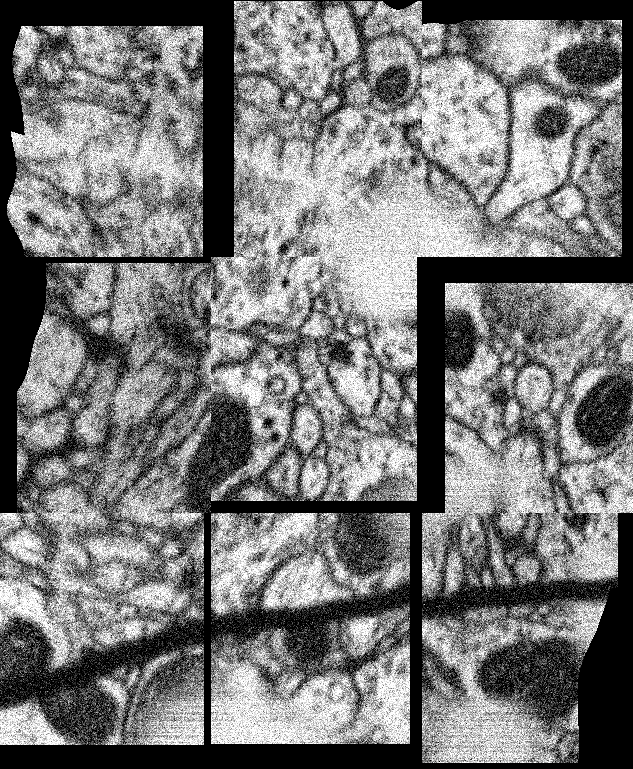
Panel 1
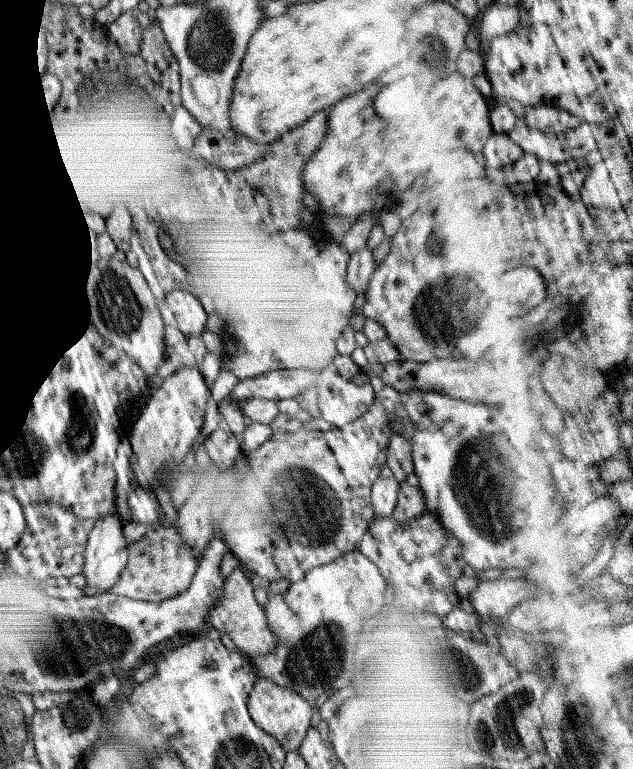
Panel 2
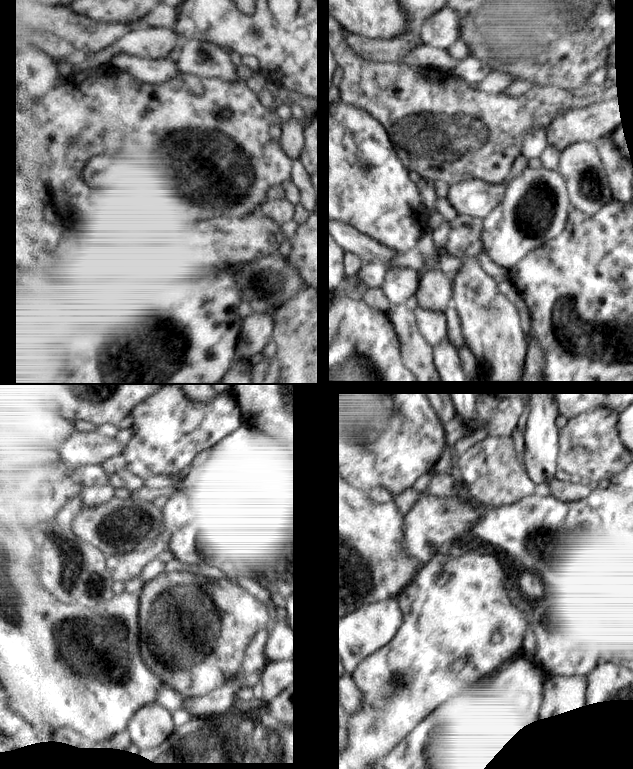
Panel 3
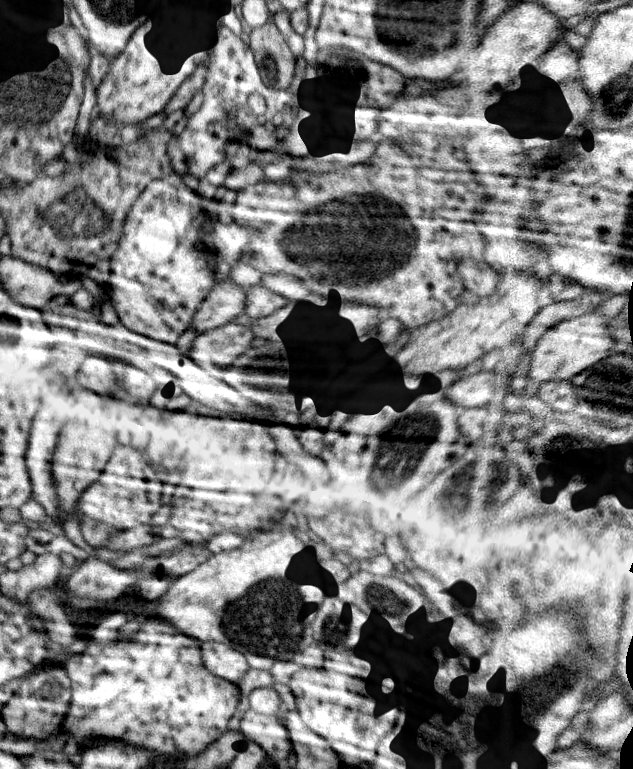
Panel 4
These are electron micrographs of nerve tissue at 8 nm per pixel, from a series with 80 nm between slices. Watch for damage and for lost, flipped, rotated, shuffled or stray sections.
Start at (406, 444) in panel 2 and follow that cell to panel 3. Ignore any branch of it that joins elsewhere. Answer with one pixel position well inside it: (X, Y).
(255, 330)

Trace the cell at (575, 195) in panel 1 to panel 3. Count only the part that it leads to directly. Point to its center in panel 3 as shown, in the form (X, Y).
(440, 31)

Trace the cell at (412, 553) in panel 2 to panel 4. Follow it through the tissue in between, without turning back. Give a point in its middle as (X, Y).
(354, 536)

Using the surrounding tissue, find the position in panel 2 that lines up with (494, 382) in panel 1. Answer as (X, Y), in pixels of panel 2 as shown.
(230, 327)

